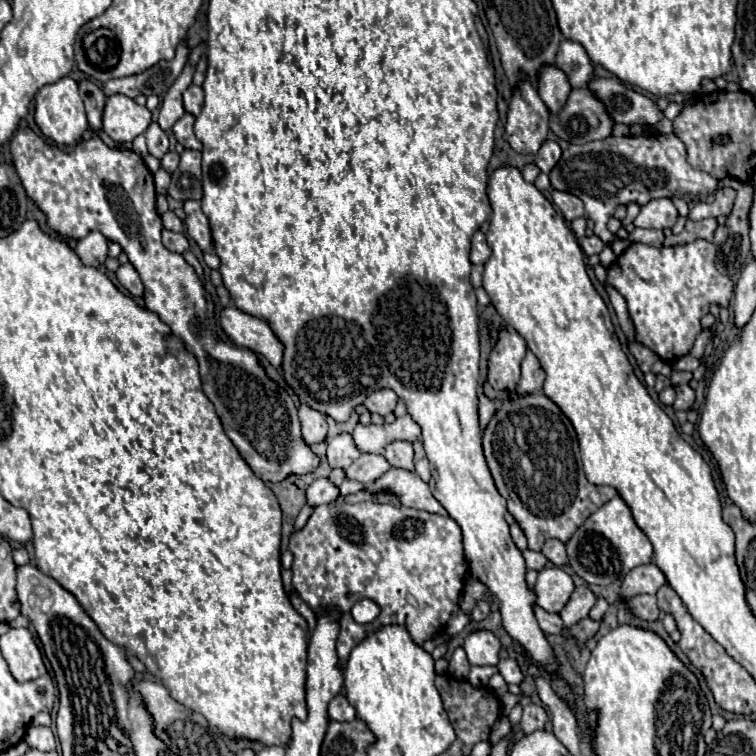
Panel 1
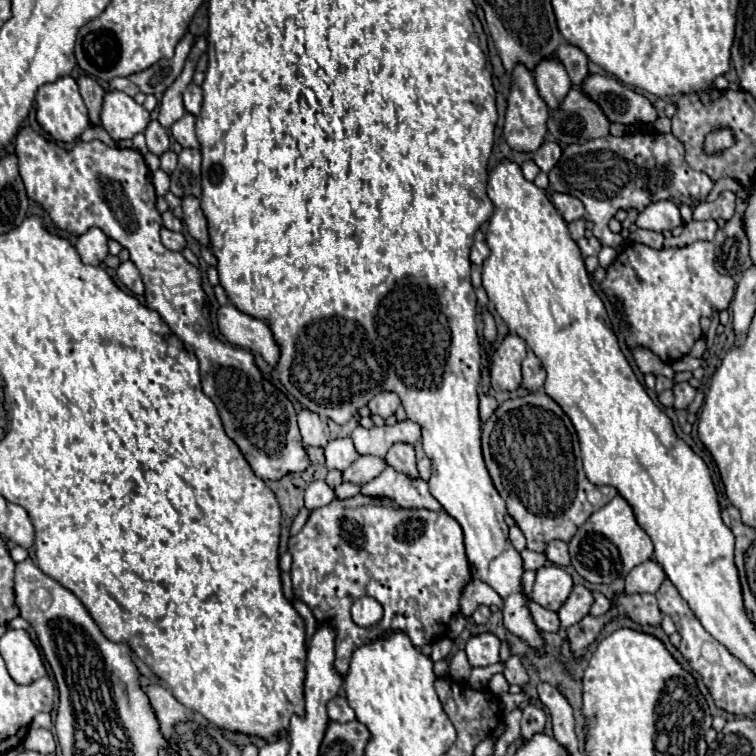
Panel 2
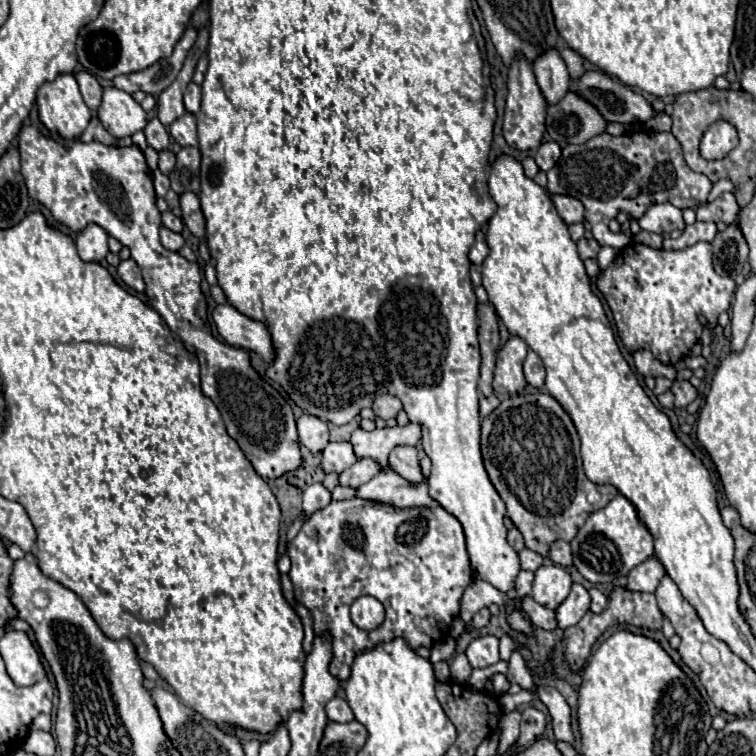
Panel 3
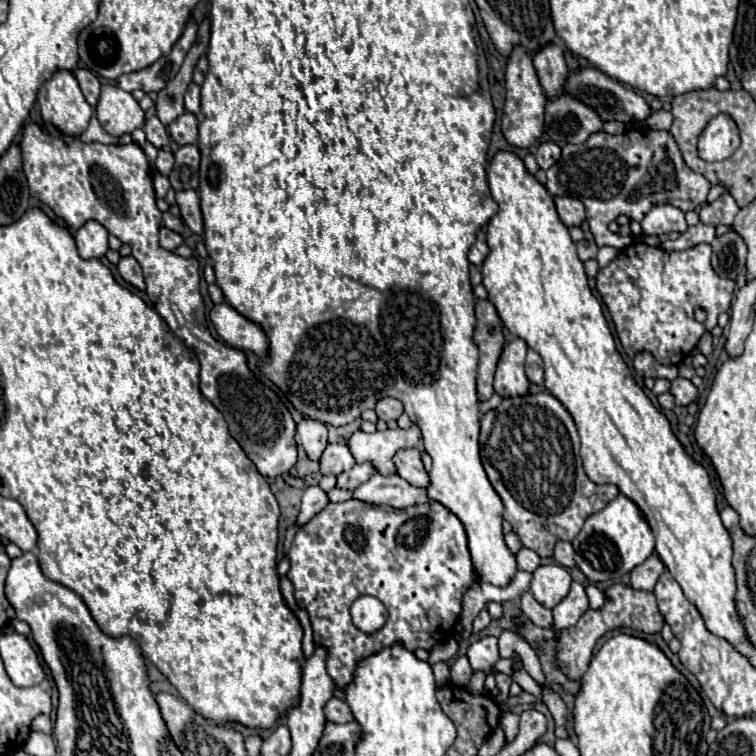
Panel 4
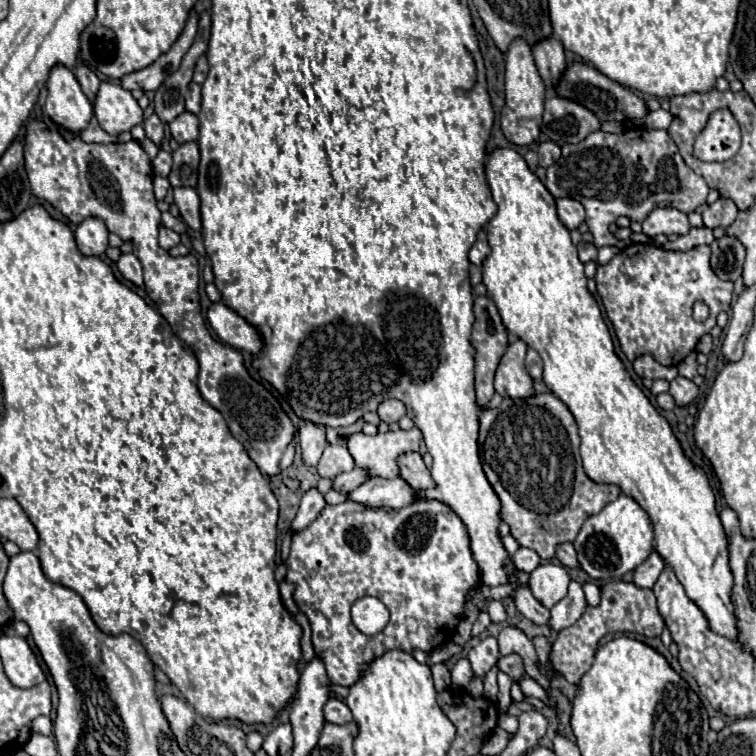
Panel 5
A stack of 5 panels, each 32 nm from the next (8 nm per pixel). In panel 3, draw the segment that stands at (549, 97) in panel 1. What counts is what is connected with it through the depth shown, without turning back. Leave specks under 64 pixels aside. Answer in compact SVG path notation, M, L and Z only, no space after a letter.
M554 48L552 52L544 52L544 56L536 60L534 74L548 104L560 102L570 88L570 76L564 60L558 54L558 48Z

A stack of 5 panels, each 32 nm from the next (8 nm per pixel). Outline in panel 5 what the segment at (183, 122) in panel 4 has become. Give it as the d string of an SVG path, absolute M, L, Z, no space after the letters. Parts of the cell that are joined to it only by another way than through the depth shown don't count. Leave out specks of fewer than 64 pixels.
M182 112L170 124L170 134L178 144L196 142L198 140L198 118L192 112Z

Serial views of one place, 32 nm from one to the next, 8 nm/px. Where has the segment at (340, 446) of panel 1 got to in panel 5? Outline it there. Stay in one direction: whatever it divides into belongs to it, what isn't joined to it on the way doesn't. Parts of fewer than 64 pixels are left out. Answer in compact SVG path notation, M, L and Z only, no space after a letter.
M328 444L320 462L318 462L318 472L322 478L334 478L340 472L348 472L354 468L354 458L350 456L346 446L340 444Z

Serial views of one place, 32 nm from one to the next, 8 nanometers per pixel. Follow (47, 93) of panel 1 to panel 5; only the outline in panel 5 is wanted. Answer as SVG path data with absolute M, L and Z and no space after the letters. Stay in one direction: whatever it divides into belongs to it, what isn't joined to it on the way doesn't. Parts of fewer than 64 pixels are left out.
M56 66L50 72L50 78L40 92L38 104L42 106L46 118L76 134L88 126L94 114L94 108L84 96L76 76L64 66Z

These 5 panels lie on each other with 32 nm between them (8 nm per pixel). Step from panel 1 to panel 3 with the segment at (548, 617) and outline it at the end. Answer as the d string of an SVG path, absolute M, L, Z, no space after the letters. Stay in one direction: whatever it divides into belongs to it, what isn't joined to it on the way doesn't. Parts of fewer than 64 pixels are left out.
M526 596L522 600L522 608L526 610L528 618L532 620L532 624L536 628L542 628L542 630L556 630L558 628L558 622L556 622L556 614L540 604L536 604L530 596Z

